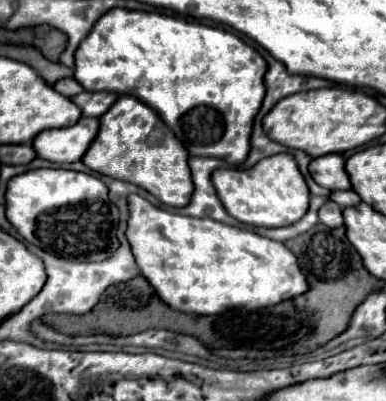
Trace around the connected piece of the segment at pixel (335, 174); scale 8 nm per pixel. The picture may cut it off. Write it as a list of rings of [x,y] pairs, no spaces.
[[[326,154],[326,158],[314,158],[308,166],[316,184],[328,190],[350,190],[350,180],[344,170],[344,158],[340,154]]]

